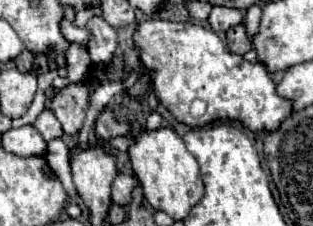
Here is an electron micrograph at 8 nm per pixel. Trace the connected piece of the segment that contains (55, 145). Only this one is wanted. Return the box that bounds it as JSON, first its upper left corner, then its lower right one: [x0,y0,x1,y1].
[44,137,78,199]

